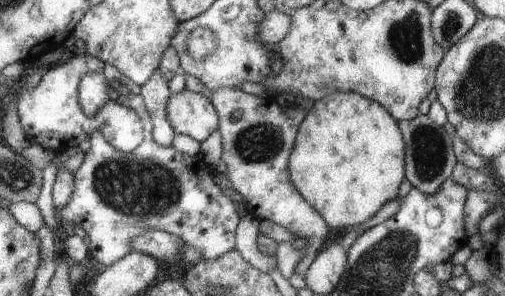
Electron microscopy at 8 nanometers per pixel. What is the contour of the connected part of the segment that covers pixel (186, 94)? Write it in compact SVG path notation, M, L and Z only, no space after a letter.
M187 88L179 93L170 93L166 111L176 133L193 137L201 143L219 128L220 115L212 101Z

